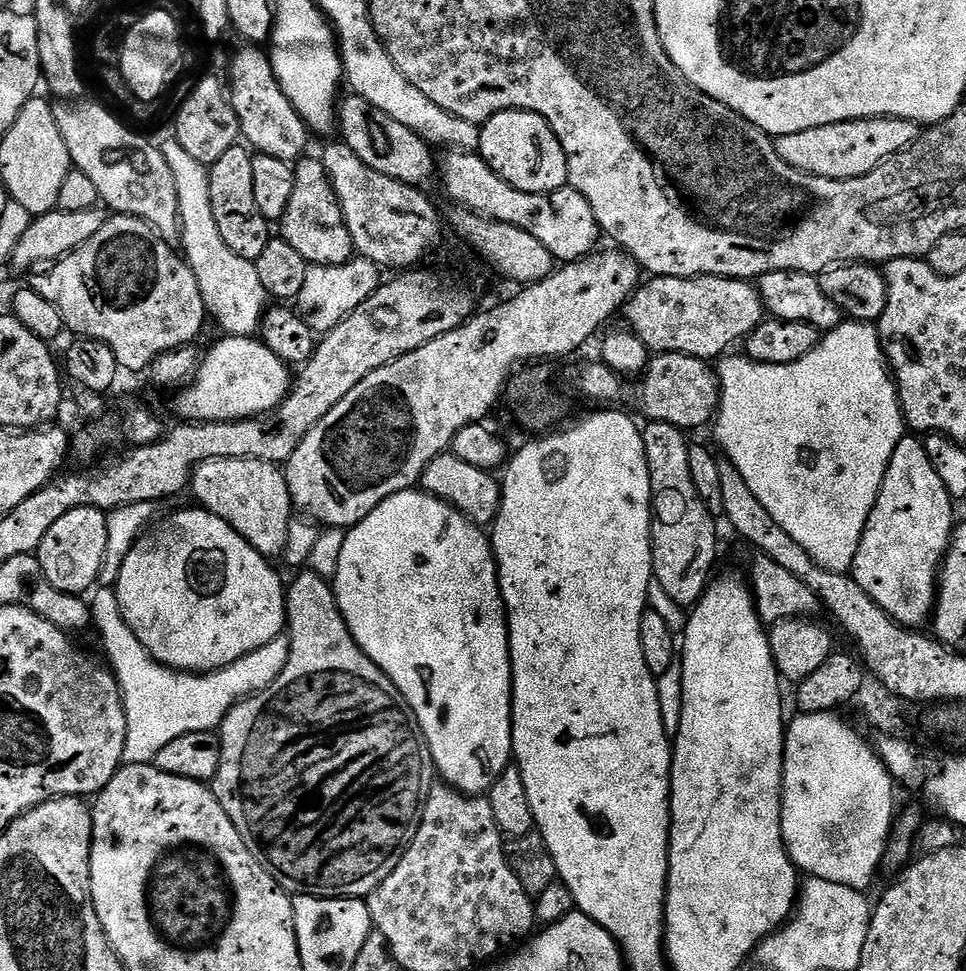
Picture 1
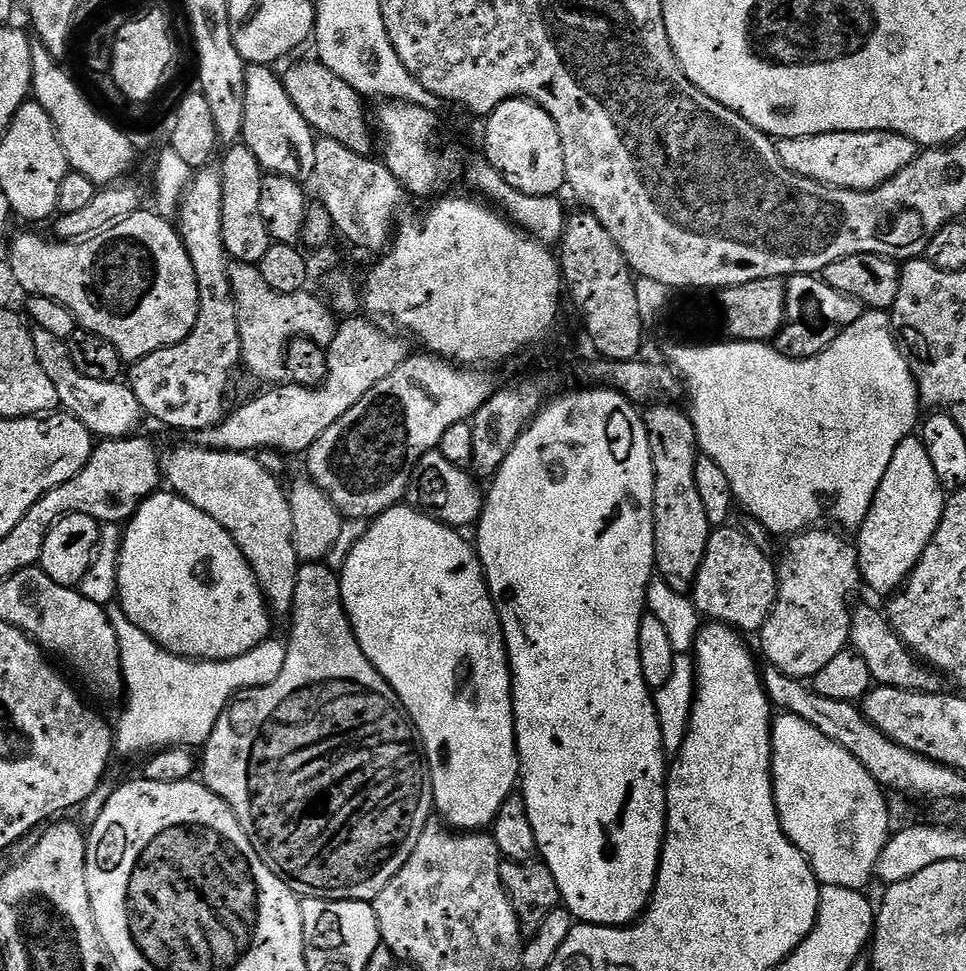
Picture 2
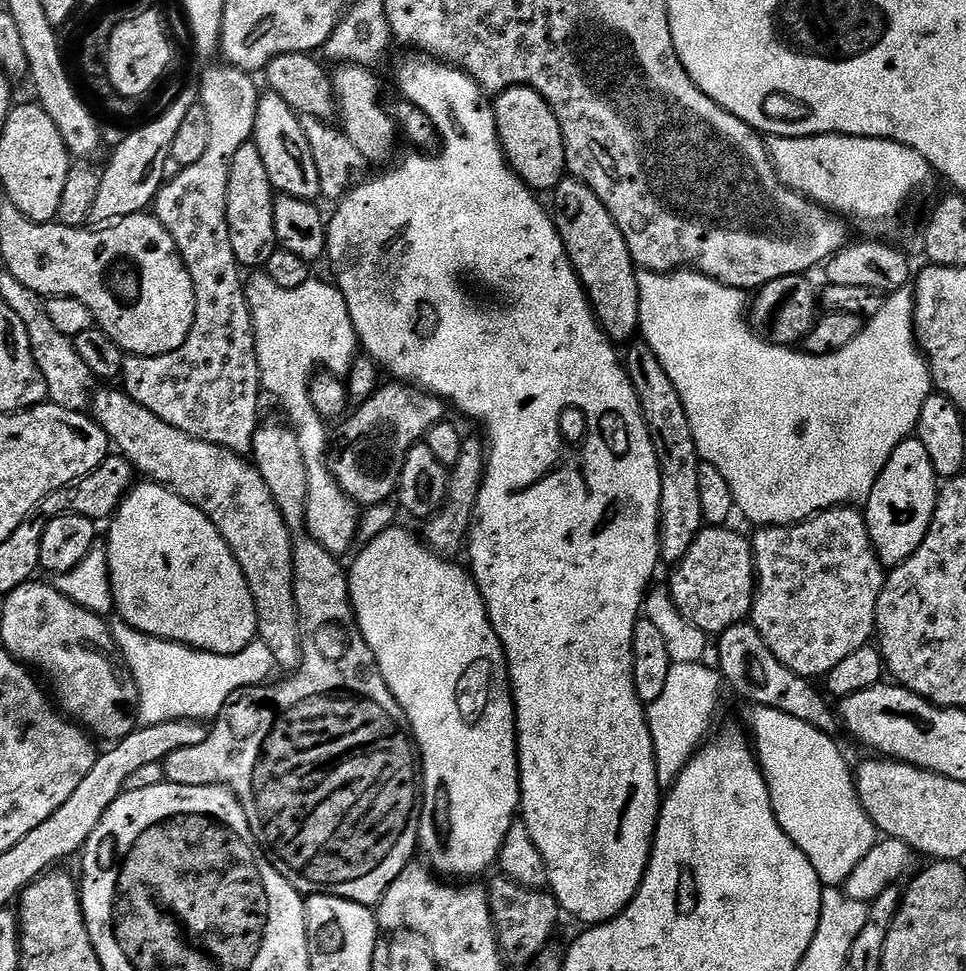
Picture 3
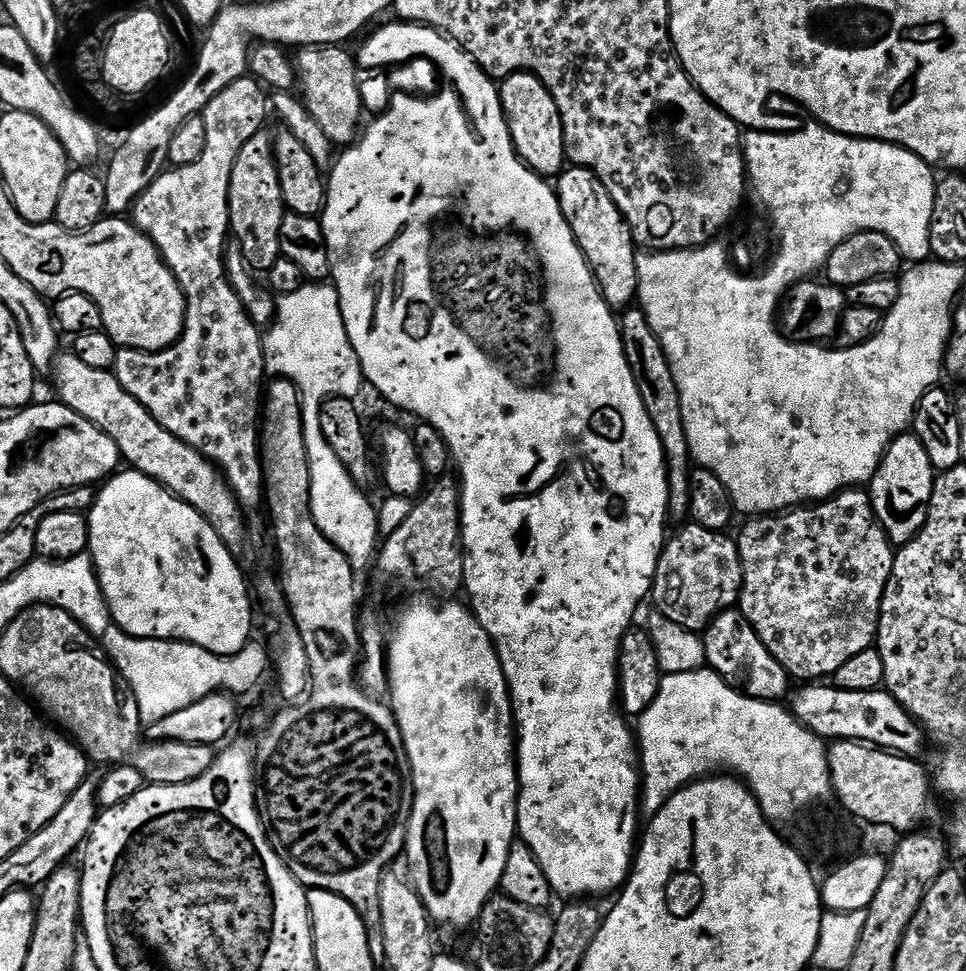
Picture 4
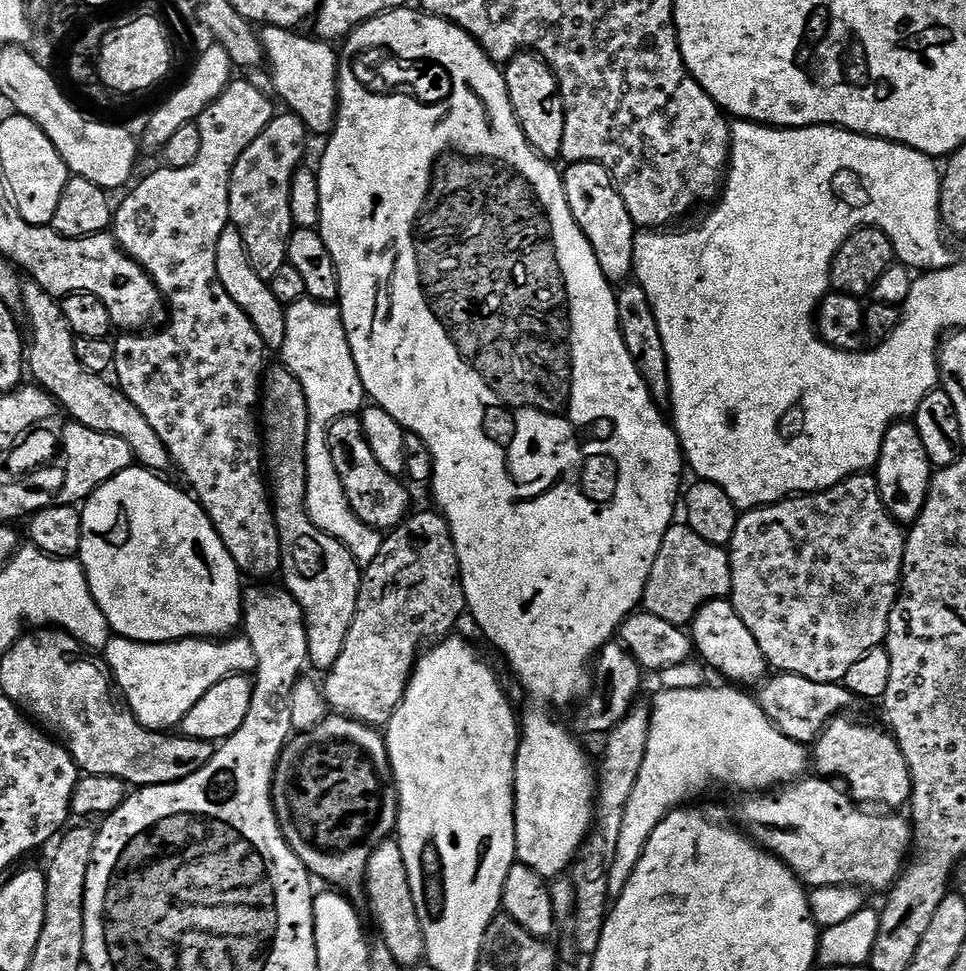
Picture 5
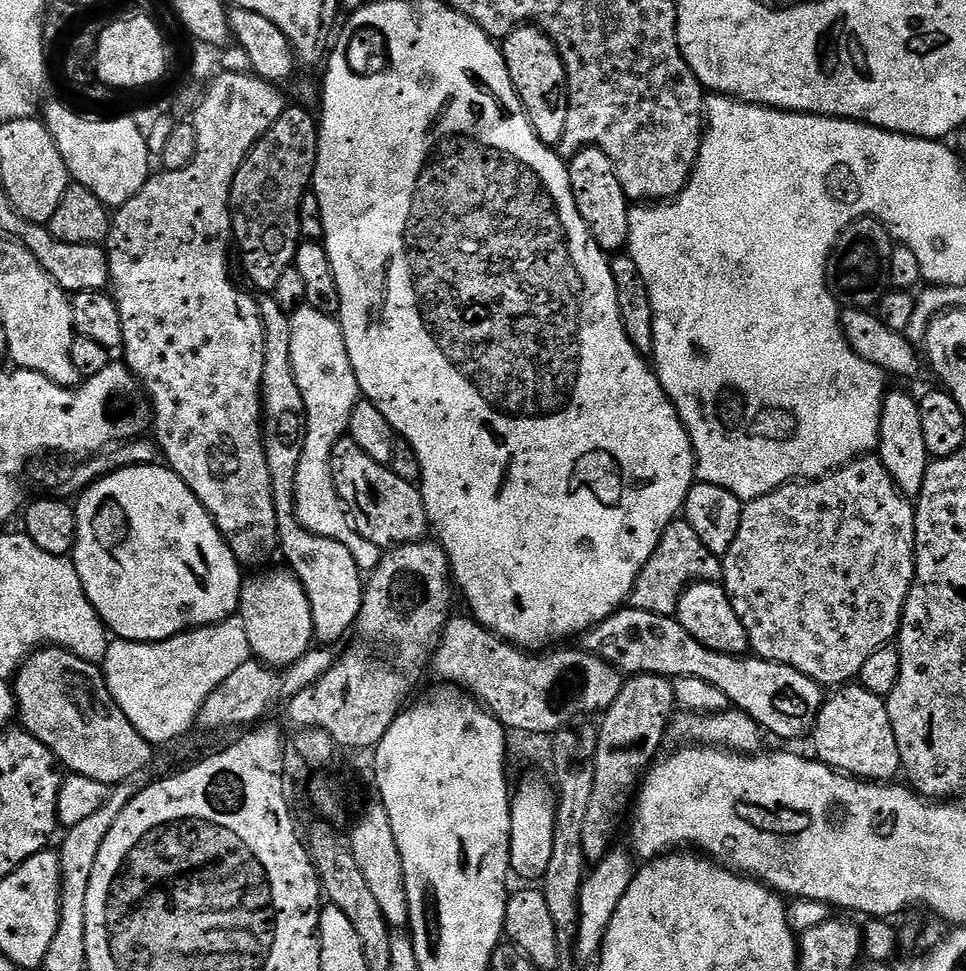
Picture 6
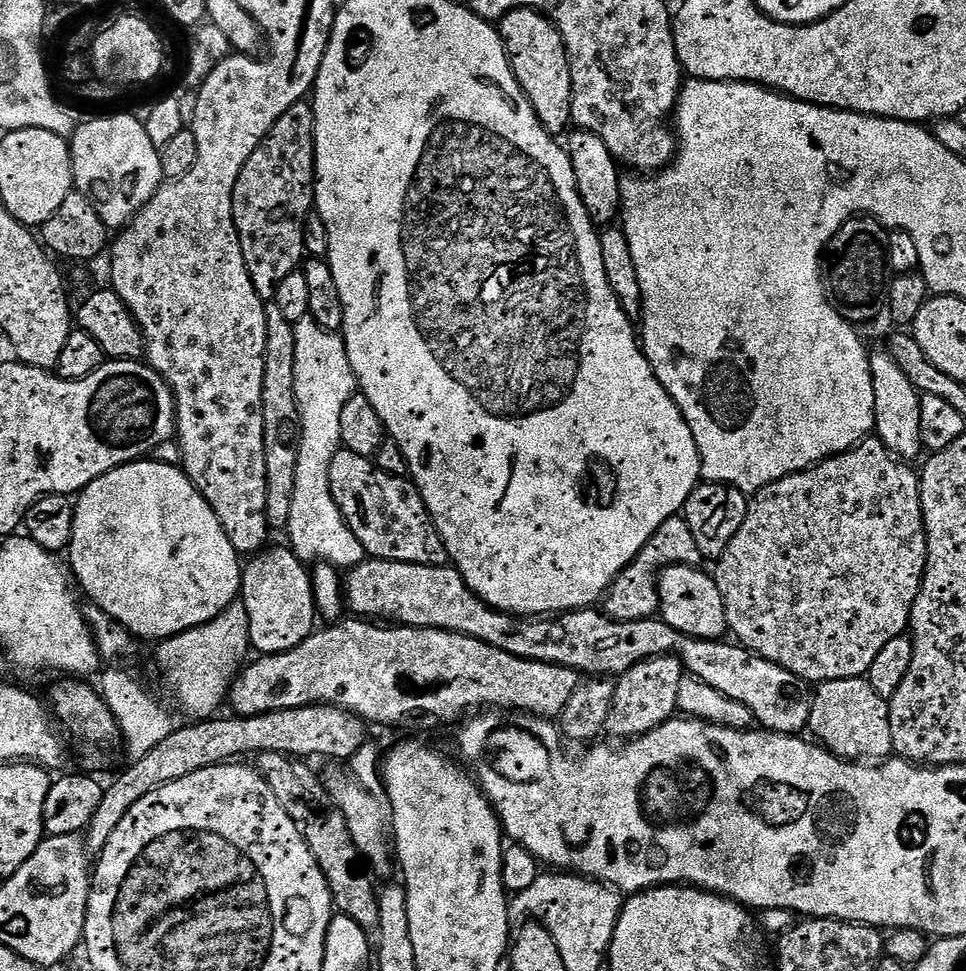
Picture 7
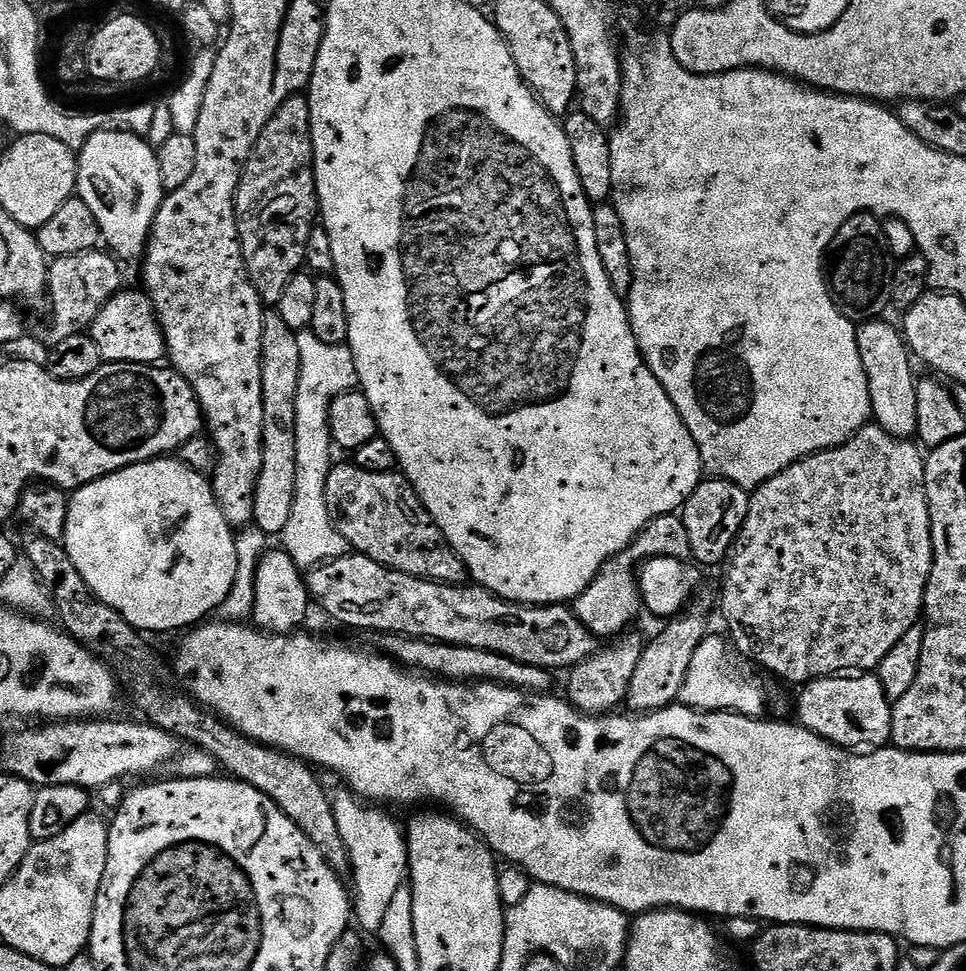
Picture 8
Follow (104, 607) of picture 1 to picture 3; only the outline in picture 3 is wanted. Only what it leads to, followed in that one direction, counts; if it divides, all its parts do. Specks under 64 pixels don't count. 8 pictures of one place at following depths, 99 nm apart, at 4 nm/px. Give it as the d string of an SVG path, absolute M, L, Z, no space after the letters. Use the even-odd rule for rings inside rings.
M119 618L113 619L110 627L119 655L132 671L140 695L138 720L141 725L175 720L211 721L219 716L233 697L249 688L263 685L269 679L267 676L277 671L274 654L270 654L266 642L258 638L238 654L219 656L175 644L172 640L157 640Z

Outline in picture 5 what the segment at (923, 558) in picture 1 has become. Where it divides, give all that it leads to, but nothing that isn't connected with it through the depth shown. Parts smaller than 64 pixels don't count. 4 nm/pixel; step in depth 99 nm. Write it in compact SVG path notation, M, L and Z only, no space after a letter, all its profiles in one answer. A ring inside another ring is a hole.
M897 422L888 429L874 475L880 487L882 502L896 523L901 526L915 524L924 509L934 475L934 465L928 461L926 446L922 446L922 438L918 438L915 423Z

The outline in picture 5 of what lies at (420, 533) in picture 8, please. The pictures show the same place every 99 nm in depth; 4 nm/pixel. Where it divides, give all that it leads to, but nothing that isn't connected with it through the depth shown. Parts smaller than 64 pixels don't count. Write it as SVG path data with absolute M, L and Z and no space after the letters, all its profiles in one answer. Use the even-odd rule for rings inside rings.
M359 415L343 416L330 424L328 445L330 458L334 458L334 470L338 470L338 478L342 478L342 486L354 514L358 514L362 523L377 530L400 527L410 515L405 481L386 474L386 470L382 470L382 466L374 462L374 453L370 450L370 442L366 442Z

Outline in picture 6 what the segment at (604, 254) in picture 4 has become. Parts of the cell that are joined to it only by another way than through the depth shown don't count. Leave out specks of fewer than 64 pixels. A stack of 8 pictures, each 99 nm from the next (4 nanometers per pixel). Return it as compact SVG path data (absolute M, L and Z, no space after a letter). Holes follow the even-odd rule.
M583 148L567 161L567 166L578 214L582 214L588 223L594 242L598 242L605 254L619 253L628 242L630 201L622 190L622 182L618 182L614 162L610 162L610 158L600 148Z

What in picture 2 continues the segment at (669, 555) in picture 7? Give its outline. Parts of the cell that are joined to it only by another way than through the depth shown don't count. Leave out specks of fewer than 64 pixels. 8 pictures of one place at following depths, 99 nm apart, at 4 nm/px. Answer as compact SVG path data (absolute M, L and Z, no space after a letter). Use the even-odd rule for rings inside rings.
M739 527L715 529L708 537L706 558L692 585L691 597L701 617L718 624L728 624L741 633L759 633L776 604L778 568L765 549L754 542Z

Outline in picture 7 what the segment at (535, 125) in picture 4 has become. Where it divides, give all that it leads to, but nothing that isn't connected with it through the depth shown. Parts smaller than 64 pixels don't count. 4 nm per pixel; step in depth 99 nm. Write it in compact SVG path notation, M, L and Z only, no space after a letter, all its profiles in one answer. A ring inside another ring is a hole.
M516 8L506 14L498 22L498 31L514 78L526 94L530 106L534 106L538 122L542 122L542 126L550 135L563 137L573 127L573 122L570 62L568 51L562 42L562 34L558 34L547 16L534 11L533 8Z

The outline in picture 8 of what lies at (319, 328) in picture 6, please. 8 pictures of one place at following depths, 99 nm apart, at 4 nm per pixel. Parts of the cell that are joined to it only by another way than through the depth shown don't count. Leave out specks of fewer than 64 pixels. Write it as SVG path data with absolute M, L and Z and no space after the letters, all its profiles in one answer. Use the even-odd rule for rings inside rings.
M311 330L298 332L298 352L300 358L300 377L298 378L298 398L296 399L296 437L298 438L298 474L296 475L296 493L290 510L290 518L286 522L282 533L283 551L290 554L290 558L302 570L319 568L329 560L337 560L339 556L349 555L350 549L346 538L336 529L332 522L332 515L326 502L326 482L328 481L328 468L308 468L308 456L320 460L328 451L333 451L332 435L330 434L330 406L334 398L353 391L357 387L356 363L354 354L347 344L331 344L322 342Z

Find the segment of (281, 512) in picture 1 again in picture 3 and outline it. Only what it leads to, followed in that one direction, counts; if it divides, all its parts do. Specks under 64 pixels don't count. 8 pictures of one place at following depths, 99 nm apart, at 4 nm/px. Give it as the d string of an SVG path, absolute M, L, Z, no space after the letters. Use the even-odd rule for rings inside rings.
M111 387L104 388L95 393L90 401L90 412L97 424L103 428L107 434L109 441L114 445L115 451L128 459L132 463L133 469L137 473L140 472L141 477L147 478L153 484L160 484L164 488L171 490L175 496L181 496L186 502L190 502L190 506L194 506L198 510L202 510L202 514L206 514L206 518L210 518L210 522L218 530L218 534L222 534L222 538L230 546L230 550L234 554L234 558L238 562L238 566L242 566L242 574L246 578L246 582L250 586L250 594L254 598L254 610L256 611L256 634L259 640L266 642L266 646L270 650L270 654L274 654L274 662L277 669L283 670L285 673L291 674L300 666L302 658L302 642L300 641L300 615L298 614L298 606L296 605L296 595L294 594L294 570L292 569L292 542L294 539L293 529L286 526L286 522L282 518L282 514L278 510L278 502L274 502L274 494L270 494L270 486L266 486L266 482L262 482L262 474L256 468L255 463L251 459L238 455L237 452L226 450L217 444L211 444L205 440L194 438L190 434L186 434L182 430L178 430L174 426L170 426L166 422L162 422L158 418L158 414L150 414L150 410L146 410L146 406L142 406L138 402L134 402L134 398L130 398L127 392L117 390L111 392Z

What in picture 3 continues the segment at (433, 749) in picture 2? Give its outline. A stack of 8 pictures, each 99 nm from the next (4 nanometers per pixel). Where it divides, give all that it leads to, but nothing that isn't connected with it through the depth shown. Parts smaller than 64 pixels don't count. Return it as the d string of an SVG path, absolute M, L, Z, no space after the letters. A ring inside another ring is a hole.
M393 526L388 528L385 532L380 534L378 538L374 538L374 542L363 545L355 553L356 561L353 562L352 568L350 564L350 571L348 572L348 589L350 590L350 598L352 599L352 609L356 615L356 625L360 628L360 632L366 638L366 642L370 646L370 650L374 654L376 664L380 667L380 677L386 682L386 686L394 694L394 698L402 706L404 717L408 720L408 727L411 731L412 738L416 742L416 747L420 753L420 763L422 765L422 803L420 806L420 839L418 841L419 851L424 852L423 859L427 861L433 872L439 874L441 877L449 878L448 876L480 876L488 867L497 863L500 847L506 838L506 830L512 825L512 821L517 819L518 809L520 806L520 758L516 755L516 706L512 703L512 686L508 678L508 659L504 656L504 647L498 638L498 634L494 630L494 626L488 617L486 610L486 602L482 598L482 594L478 590L476 580L472 577L471 571L463 563L453 562L451 559L445 558L438 552L432 551L419 535L416 536L412 532L407 532L406 529L400 528L401 526Z

